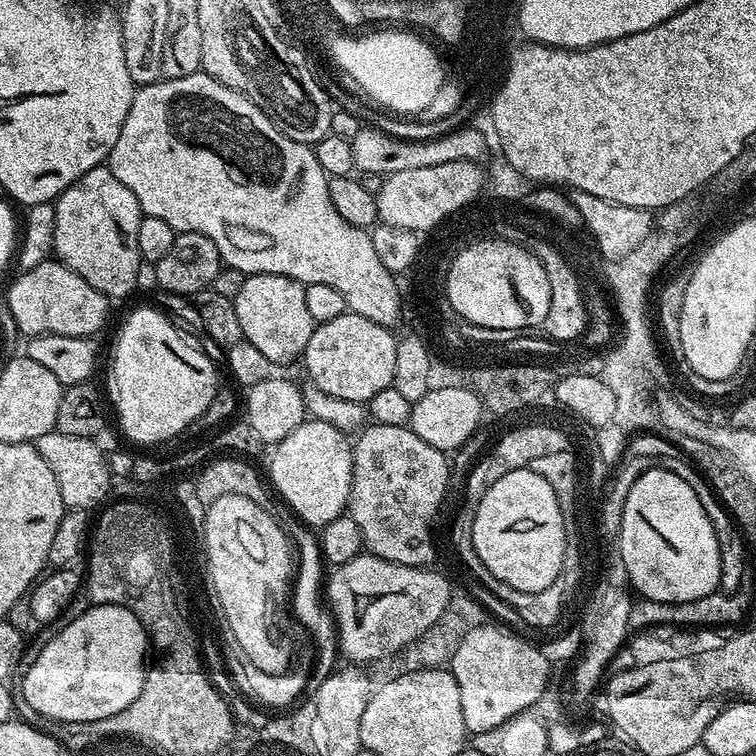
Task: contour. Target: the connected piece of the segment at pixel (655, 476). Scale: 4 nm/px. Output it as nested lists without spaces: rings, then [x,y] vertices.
[[[649,466],[634,486],[630,486],[621,518],[620,550],[628,571],[628,583],[645,600],[692,603],[720,588],[720,551],[714,526],[710,518],[706,518],[706,510],[702,510],[702,502],[698,502],[690,485],[662,467]]]

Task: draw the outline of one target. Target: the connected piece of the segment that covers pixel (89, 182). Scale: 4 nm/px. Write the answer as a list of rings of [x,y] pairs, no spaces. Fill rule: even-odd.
[[[101,166],[82,174],[82,178],[56,197],[54,203],[52,251],[55,259],[74,270],[74,274],[86,278],[86,282],[109,301],[126,299],[135,290],[142,269],[138,250],[138,226],[142,213],[138,198],[114,178],[107,166]]]

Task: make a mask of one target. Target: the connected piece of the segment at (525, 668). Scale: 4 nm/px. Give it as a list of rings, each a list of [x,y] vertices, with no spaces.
[[[487,622],[480,628],[470,630],[454,653],[450,671],[458,682],[458,694],[462,694],[462,718],[466,722],[469,733],[501,729],[508,720],[514,719],[520,712],[534,706],[541,698],[544,688],[550,683],[548,677],[550,661],[540,653],[536,644],[532,645],[530,641],[523,640],[518,635],[520,634],[507,627]]]

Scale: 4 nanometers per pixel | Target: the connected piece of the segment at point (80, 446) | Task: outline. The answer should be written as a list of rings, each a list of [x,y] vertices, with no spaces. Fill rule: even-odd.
[[[57,430],[42,434],[42,438],[38,438],[34,442],[38,454],[42,454],[42,458],[46,458],[46,466],[50,466],[50,471],[54,474],[54,482],[58,482],[58,494],[62,494],[65,509],[96,510],[109,499],[114,477],[109,468],[109,457],[105,450],[103,452],[96,444],[98,443],[95,439],[74,437],[71,434],[62,434]]]

